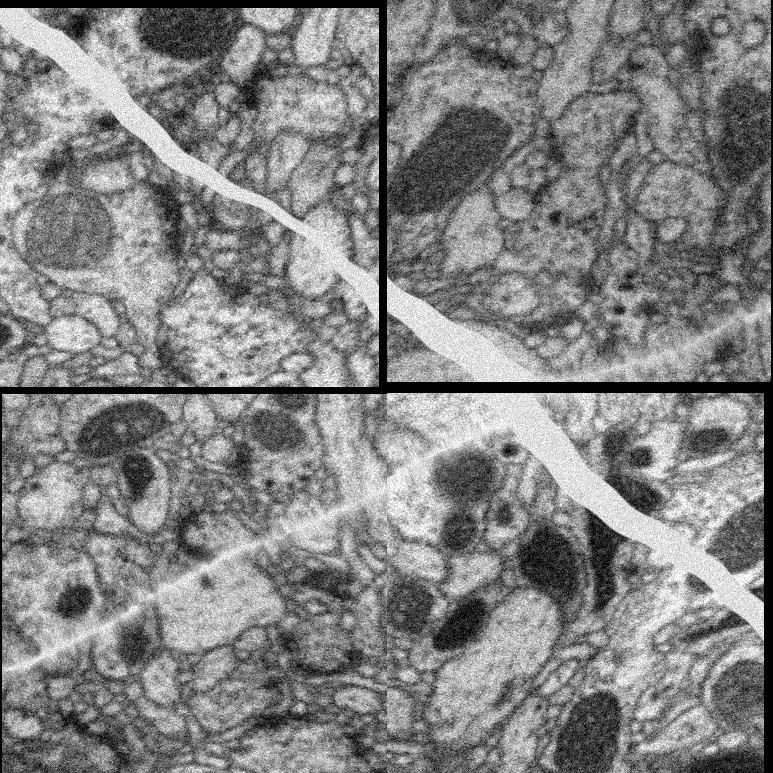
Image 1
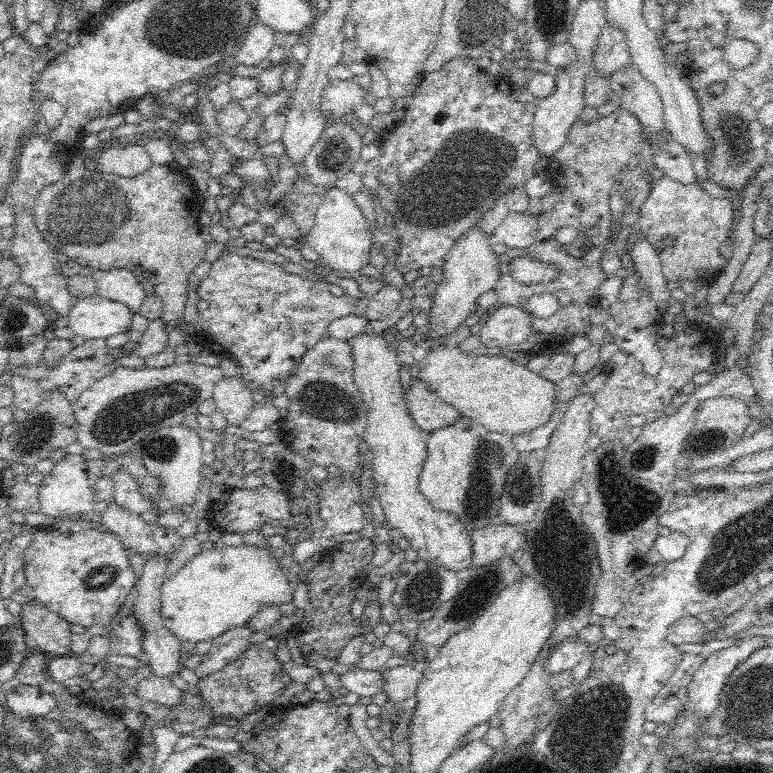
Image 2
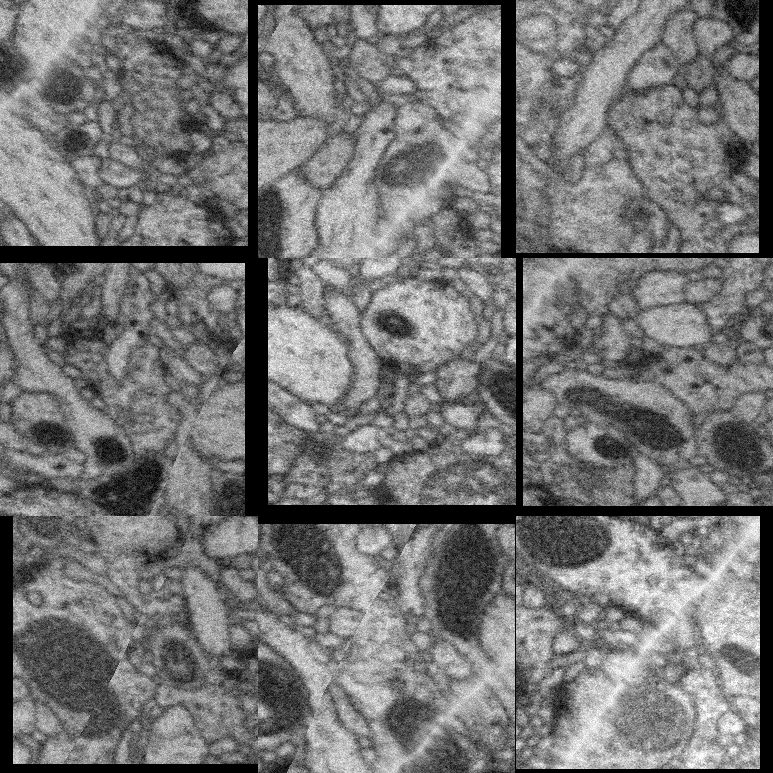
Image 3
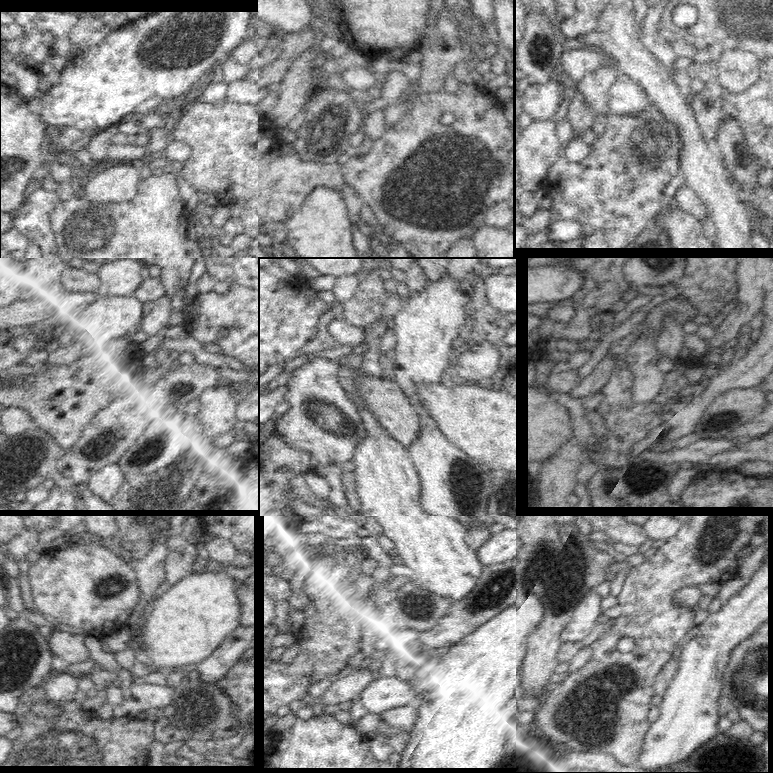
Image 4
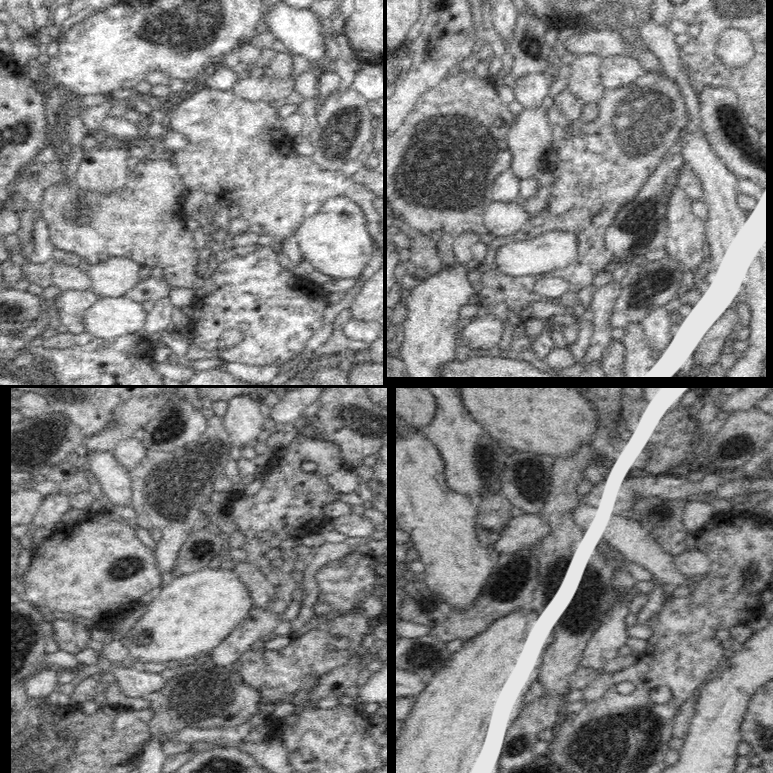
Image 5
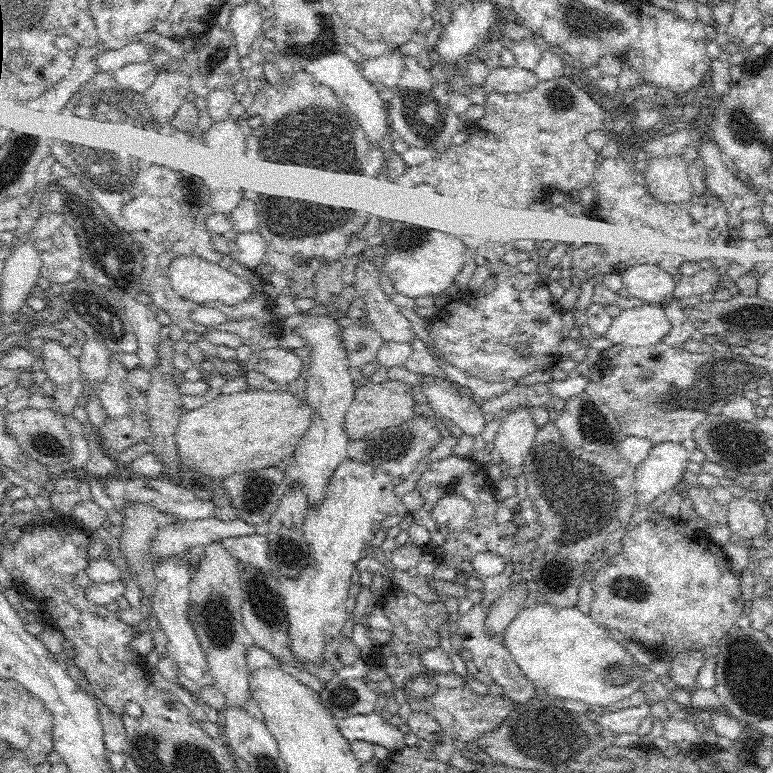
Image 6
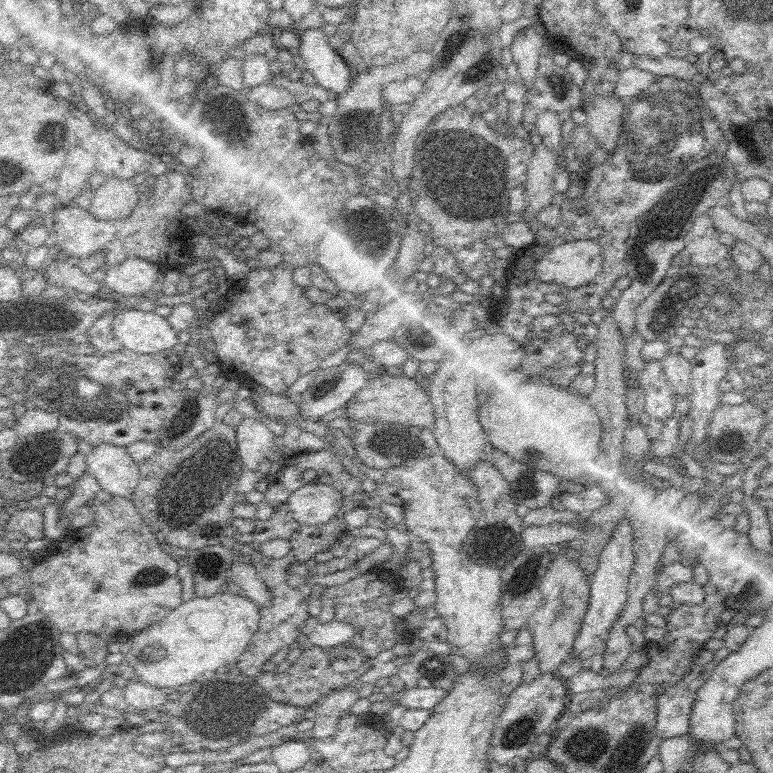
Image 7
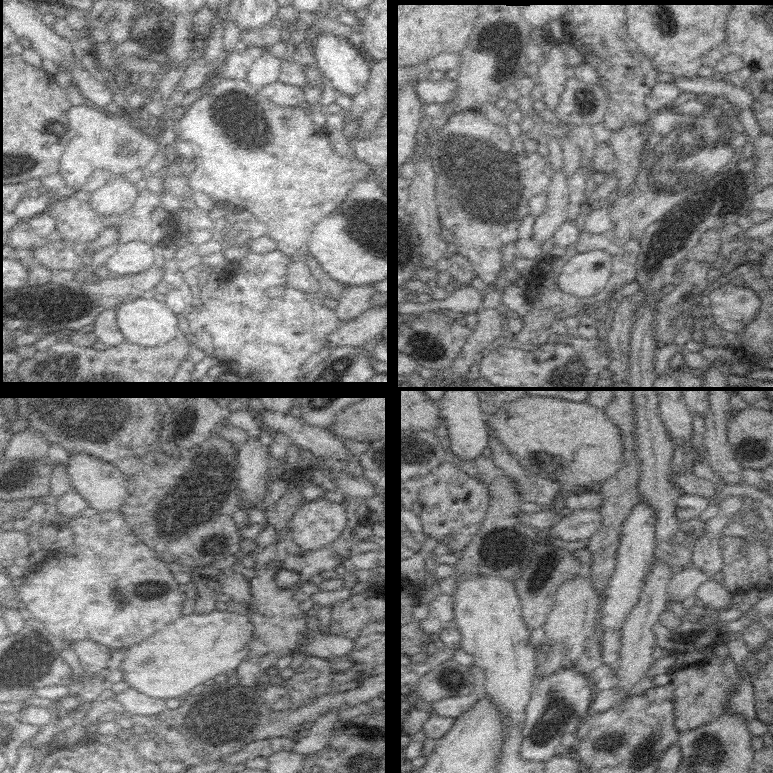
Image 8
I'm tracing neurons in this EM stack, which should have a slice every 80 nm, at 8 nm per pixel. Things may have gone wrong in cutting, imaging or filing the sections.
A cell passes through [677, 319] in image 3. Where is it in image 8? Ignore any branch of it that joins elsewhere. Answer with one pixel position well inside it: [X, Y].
[147, 323]

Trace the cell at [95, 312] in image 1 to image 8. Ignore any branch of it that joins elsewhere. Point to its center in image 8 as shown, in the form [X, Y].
[133, 258]

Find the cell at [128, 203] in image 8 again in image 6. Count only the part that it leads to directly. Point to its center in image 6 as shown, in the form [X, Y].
[666, 181]

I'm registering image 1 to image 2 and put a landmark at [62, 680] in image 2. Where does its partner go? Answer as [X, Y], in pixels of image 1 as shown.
[55, 705]

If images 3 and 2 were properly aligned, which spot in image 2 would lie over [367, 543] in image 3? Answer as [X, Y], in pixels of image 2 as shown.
[678, 552]

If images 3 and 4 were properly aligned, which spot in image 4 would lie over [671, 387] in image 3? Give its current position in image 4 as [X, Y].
[97, 393]

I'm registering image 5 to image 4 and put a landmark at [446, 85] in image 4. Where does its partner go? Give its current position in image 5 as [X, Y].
[441, 68]

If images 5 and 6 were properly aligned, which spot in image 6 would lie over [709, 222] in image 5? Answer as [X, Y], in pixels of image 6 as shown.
[40, 249]

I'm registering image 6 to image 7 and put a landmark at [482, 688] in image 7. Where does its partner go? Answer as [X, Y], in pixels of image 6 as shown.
[295, 719]

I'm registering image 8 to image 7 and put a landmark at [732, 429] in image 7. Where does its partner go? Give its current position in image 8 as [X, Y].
[746, 433]

